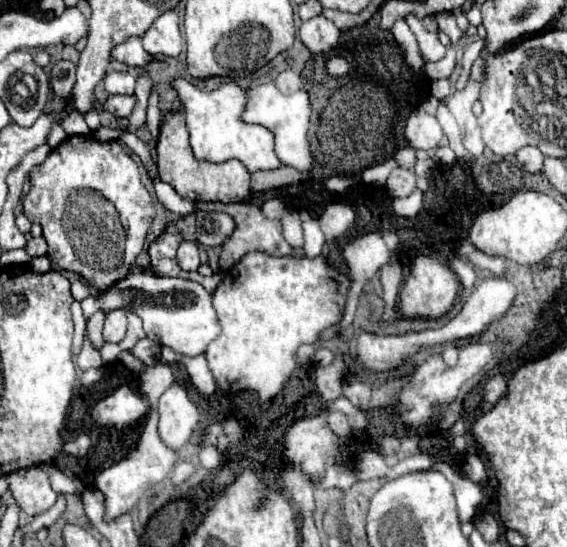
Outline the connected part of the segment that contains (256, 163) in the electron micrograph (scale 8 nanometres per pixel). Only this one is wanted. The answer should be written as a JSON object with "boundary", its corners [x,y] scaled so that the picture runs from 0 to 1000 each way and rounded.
{"boundary":[[[307,143],[303,161],[321,186],[328,234],[335,241],[335,267],[346,293],[399,296],[416,289],[437,307],[437,314],[483,311],[494,303],[494,293],[483,282],[483,245],[473,234],[434,227],[423,219],[434,194],[434,172],[420,154],[392,154],[381,165],[363,168],[325,143]]]}

